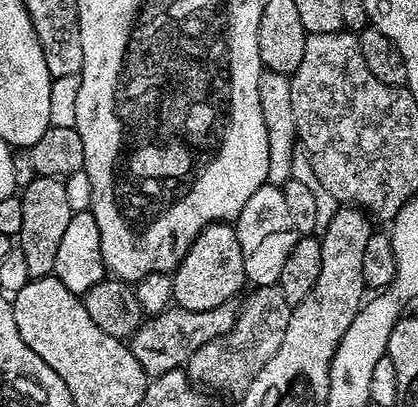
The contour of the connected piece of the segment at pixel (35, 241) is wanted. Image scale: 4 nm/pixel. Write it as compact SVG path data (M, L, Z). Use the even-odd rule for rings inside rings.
M34 175L31 180L31 183L26 188L23 186L20 191L24 205L24 225L20 225L16 247L24 253L30 278L42 279L45 275L54 274L56 253L60 249L60 241L68 230L68 221L72 221L74 211L72 206L68 205L68 194L62 179Z

